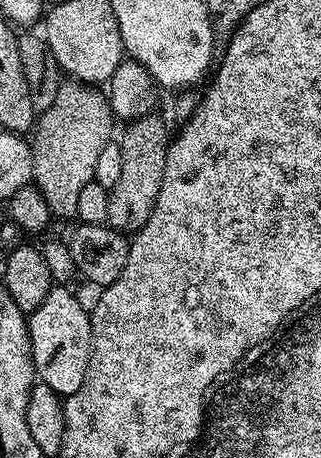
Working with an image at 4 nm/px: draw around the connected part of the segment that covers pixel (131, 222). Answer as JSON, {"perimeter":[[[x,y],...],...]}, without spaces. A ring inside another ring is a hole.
{"perimeter":[[[158,115],[141,117],[139,121],[129,122],[120,138],[122,147],[122,164],[120,179],[108,191],[108,215],[106,224],[112,229],[126,235],[133,235],[148,223],[152,215],[152,207],[156,207],[156,199],[160,195],[160,183],[164,183],[164,163],[166,152],[172,140],[166,134],[166,125]]]}

